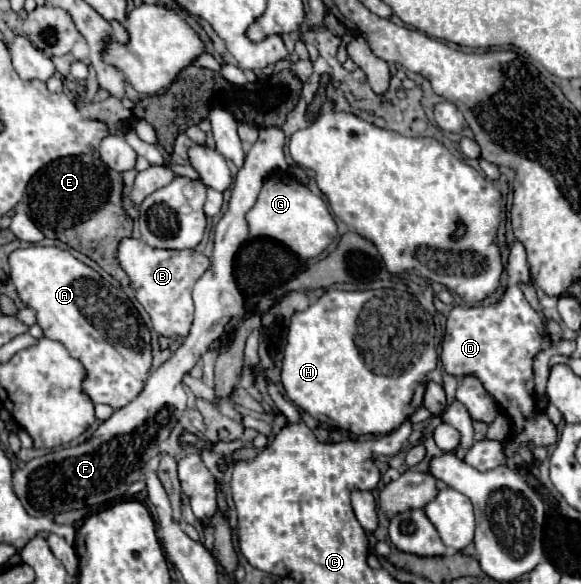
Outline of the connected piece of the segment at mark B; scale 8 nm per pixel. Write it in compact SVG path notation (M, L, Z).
M124 237L118 243L118 263L130 277L130 287L134 289L140 305L150 315L154 331L168 339L186 337L194 319L192 289L194 283L210 267L210 259L192 249L156 249L146 245L142 239Z

